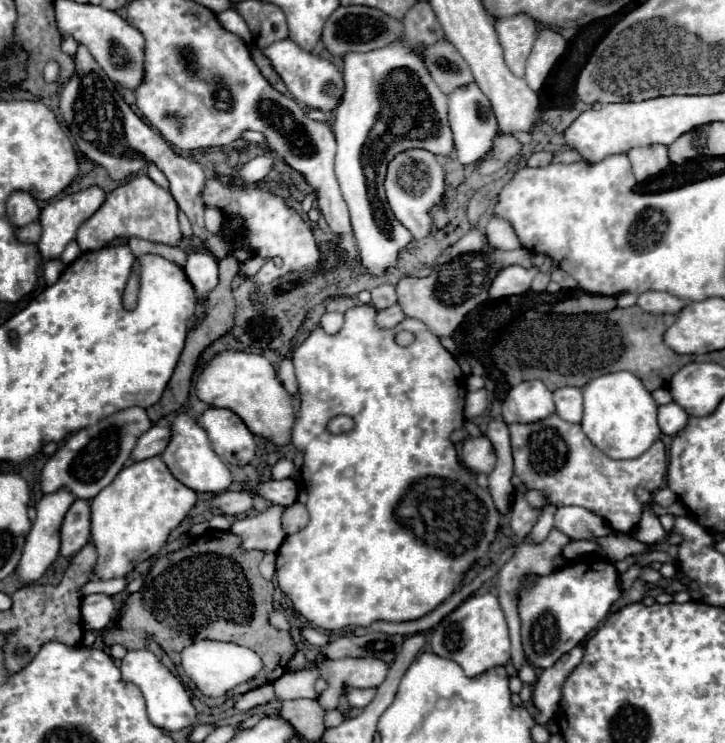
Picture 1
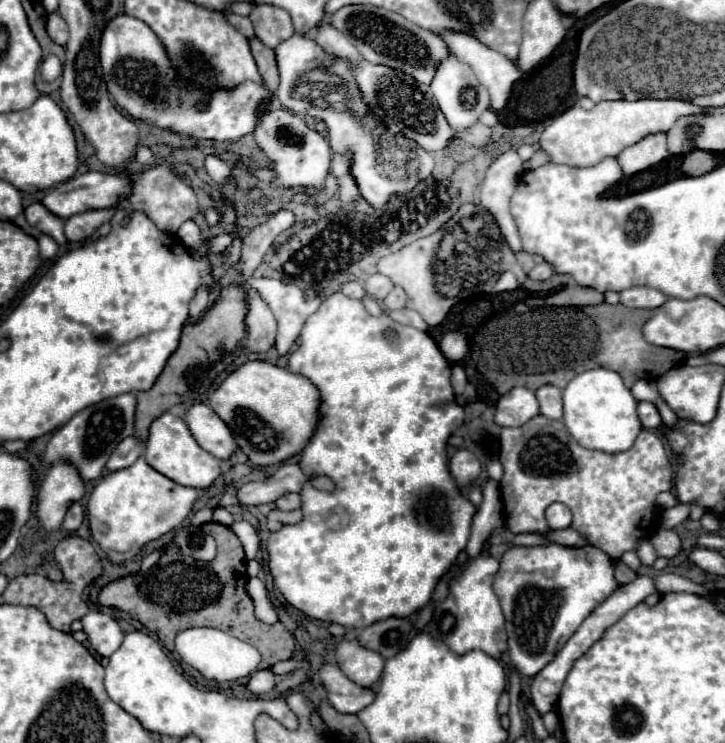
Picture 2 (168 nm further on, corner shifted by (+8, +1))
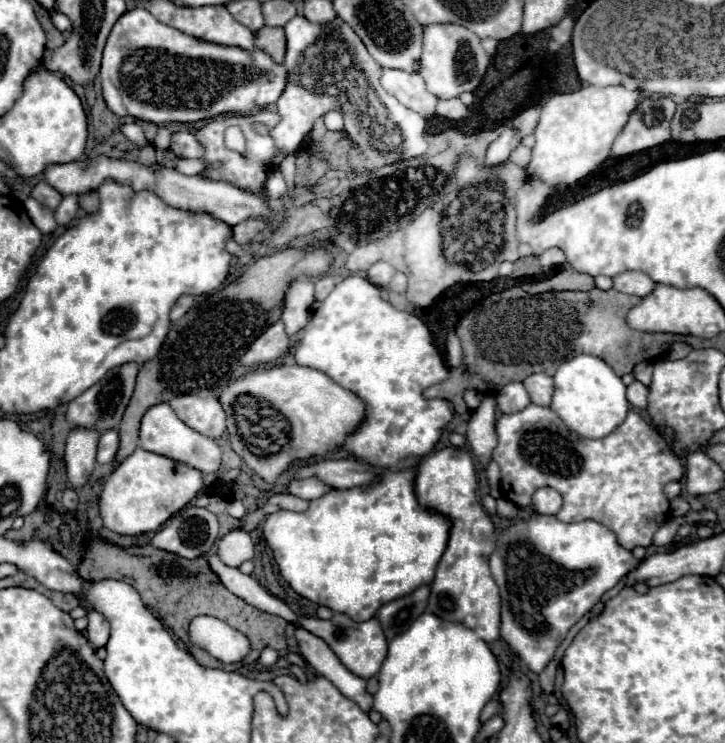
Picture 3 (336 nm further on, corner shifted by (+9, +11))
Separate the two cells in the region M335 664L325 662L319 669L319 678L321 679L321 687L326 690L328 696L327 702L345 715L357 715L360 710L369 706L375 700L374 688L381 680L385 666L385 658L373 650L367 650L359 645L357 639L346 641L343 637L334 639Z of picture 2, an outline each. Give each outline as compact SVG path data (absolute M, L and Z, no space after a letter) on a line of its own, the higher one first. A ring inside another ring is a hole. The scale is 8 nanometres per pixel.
M343 637L334 639L334 660L346 678L358 686L374 689L381 680L385 658L373 650L359 645L357 639L346 641Z
M323 663L319 669L319 678L321 687L326 690L327 702L341 714L357 715L375 700L374 689L350 681L334 663Z

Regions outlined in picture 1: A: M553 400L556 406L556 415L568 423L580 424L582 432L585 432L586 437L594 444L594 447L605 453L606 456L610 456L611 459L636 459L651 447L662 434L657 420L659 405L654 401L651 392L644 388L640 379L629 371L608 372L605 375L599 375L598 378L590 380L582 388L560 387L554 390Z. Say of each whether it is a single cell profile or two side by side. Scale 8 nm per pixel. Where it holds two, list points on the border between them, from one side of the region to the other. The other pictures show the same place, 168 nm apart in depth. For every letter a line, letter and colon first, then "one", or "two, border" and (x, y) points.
A: two, border (581, 388), (582, 413), (580, 423)

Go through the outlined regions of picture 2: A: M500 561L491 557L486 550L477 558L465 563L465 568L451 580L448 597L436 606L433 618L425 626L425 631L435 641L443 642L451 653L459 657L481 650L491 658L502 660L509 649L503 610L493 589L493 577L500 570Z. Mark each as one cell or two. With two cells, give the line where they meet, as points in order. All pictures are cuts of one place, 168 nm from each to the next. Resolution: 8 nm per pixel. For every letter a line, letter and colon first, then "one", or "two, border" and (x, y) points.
A: one

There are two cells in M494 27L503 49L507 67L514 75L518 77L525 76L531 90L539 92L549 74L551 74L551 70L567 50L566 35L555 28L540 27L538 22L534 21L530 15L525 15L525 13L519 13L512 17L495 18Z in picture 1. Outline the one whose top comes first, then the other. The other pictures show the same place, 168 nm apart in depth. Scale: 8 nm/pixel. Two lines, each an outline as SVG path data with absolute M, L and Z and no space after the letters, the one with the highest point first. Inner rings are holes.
M519 13L512 17L499 17L494 20L503 49L505 63L518 77L525 76L525 66L531 47L534 46L540 24L530 15Z
M539 27L525 66L525 78L531 90L543 88L551 70L567 50L566 35L551 27Z

